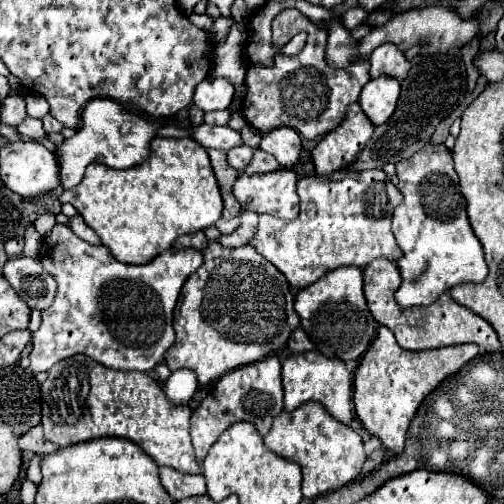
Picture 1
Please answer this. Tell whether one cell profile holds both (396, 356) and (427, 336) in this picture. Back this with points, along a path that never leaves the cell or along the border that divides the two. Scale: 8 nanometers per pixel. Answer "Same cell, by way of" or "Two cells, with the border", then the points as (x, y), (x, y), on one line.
Two cells, with the border (380, 325), (386, 326), (393, 332), (396, 336), (397, 344), (405, 350), (421, 351), (473, 343), (480, 347), (481, 352)

